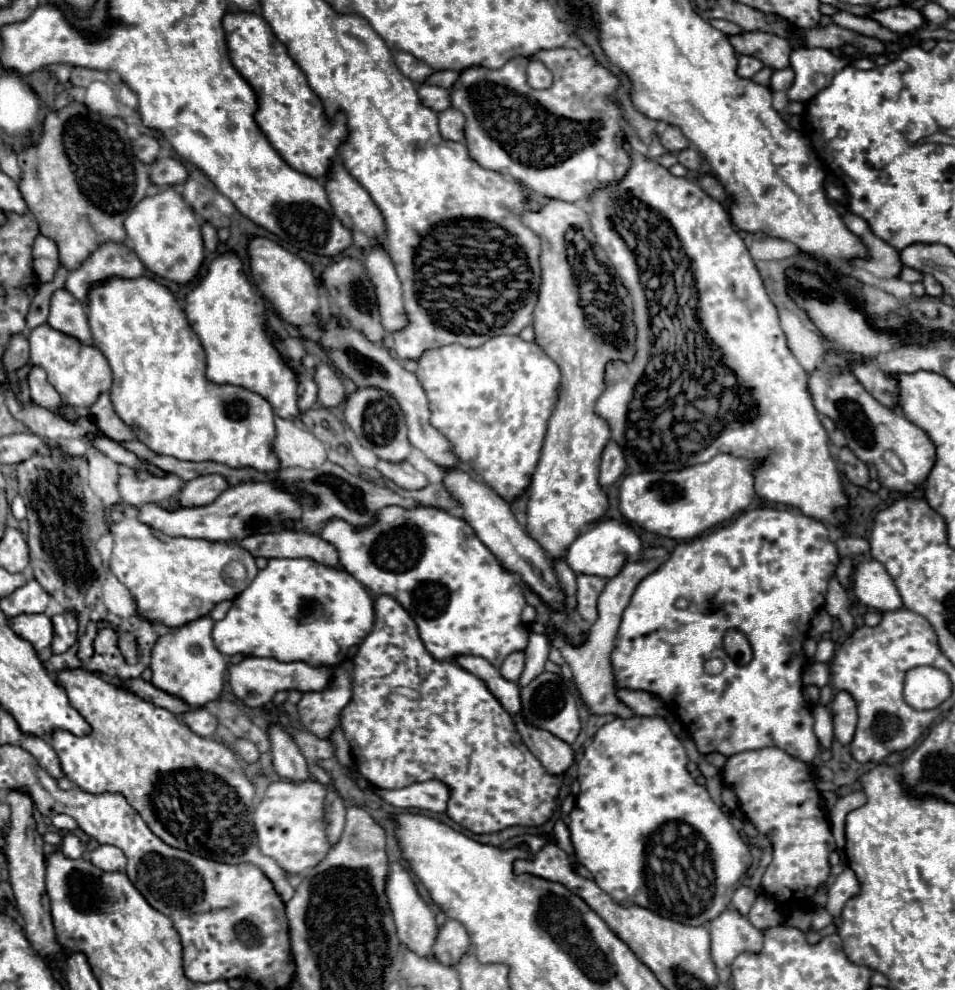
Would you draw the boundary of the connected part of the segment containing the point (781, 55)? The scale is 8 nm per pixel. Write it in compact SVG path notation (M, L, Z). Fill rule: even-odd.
M741 33L737 37L729 37L731 45L739 55L753 55L761 59L771 69L785 69L789 67L789 53L793 51L787 39L769 33Z

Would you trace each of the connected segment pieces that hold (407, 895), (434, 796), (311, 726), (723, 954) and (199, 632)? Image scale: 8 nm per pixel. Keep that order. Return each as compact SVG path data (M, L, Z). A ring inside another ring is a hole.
M389 863L389 873L385 879L385 895L393 913L393 921L397 927L397 935L399 939L415 953L419 955L433 955L431 953L431 945L435 941L437 935L437 923L435 923L435 915L431 911L431 907L427 905L427 901L419 895L417 885L413 881L413 875L401 865L401 863Z
M441 781L413 783L403 789L375 789L375 793L397 809L423 809L433 813L443 813L449 799L449 791Z
M347 660L335 670L329 689L305 693L297 703L303 727L319 739L329 739L341 727L341 709L351 701L353 662Z
M725 909L717 919L713 919L713 921L707 923L707 929L711 933L711 957L713 957L713 961L715 961L715 965L719 969L731 965L733 959L739 953L743 953L743 951L755 953L763 945L763 933L757 927L753 927L749 923L749 919L745 915L741 915L739 911L735 911L735 909Z
M199 617L197 621L189 621L189 625L181 625L175 631L165 633L157 639L149 665L153 671L151 683L155 687L181 697L185 703L195 707L207 705L209 701L217 701L221 697L229 661L213 645L211 639L213 623L215 621L211 617Z

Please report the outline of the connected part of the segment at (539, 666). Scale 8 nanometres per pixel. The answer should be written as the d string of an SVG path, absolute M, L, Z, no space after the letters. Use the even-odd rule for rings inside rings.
M537 633L529 635L529 645L525 649L525 669L517 681L519 687L529 685L529 681L533 681L533 677L537 677L545 669L549 649L551 649L549 639L545 635L537 635Z

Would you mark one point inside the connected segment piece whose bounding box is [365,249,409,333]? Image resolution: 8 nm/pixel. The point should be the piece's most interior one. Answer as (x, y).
(387, 285)

